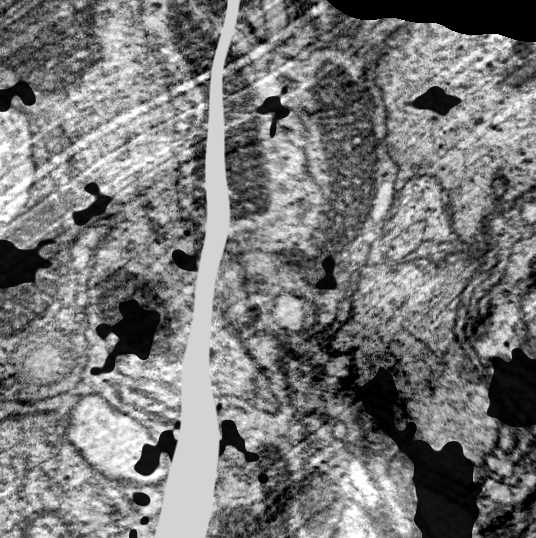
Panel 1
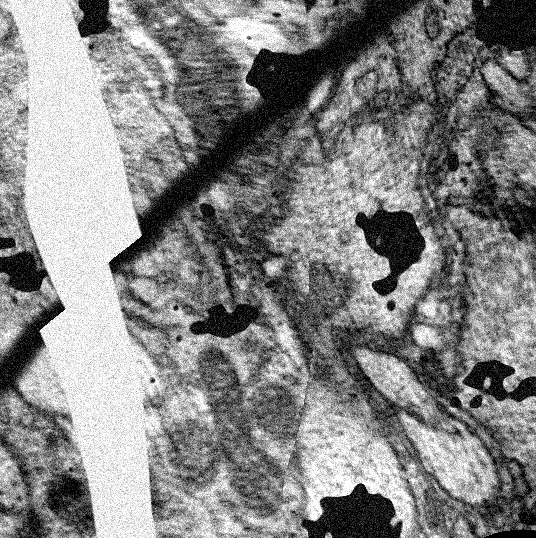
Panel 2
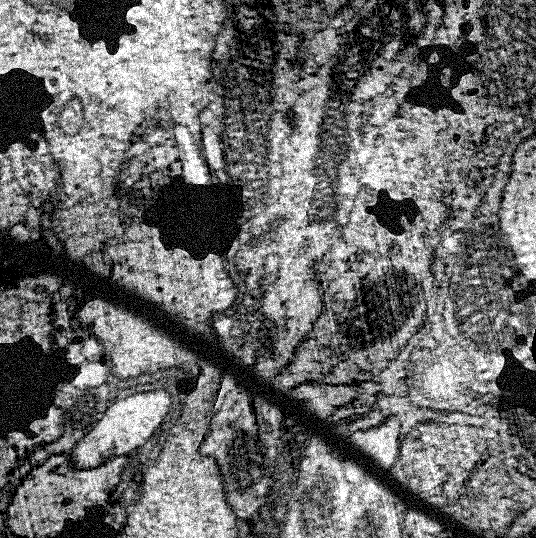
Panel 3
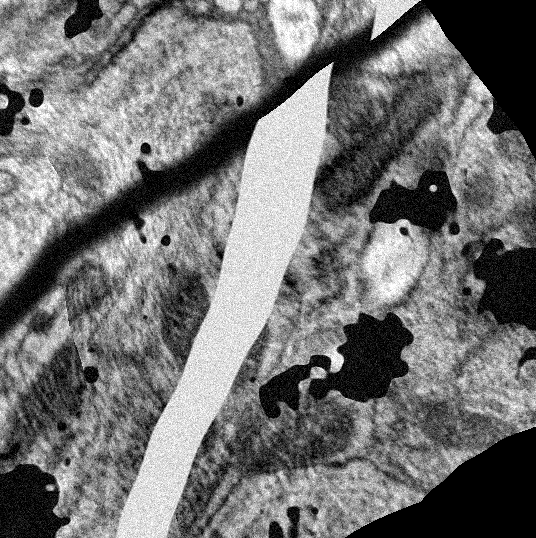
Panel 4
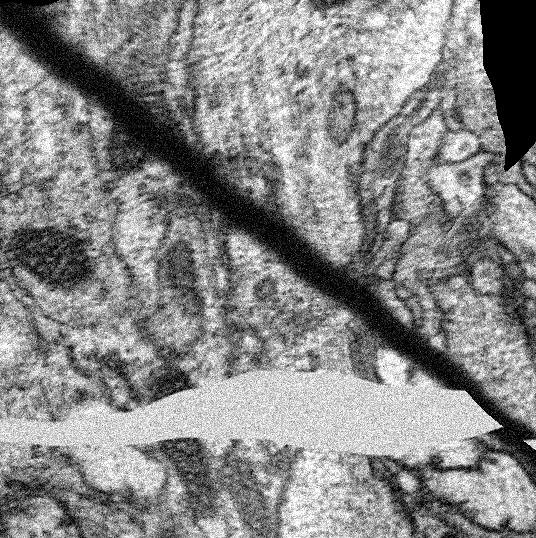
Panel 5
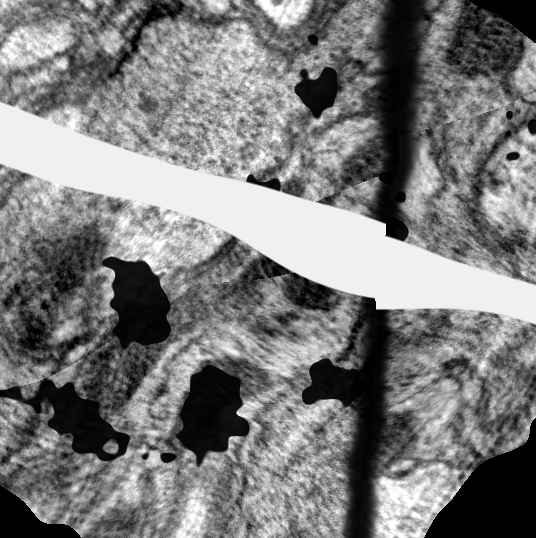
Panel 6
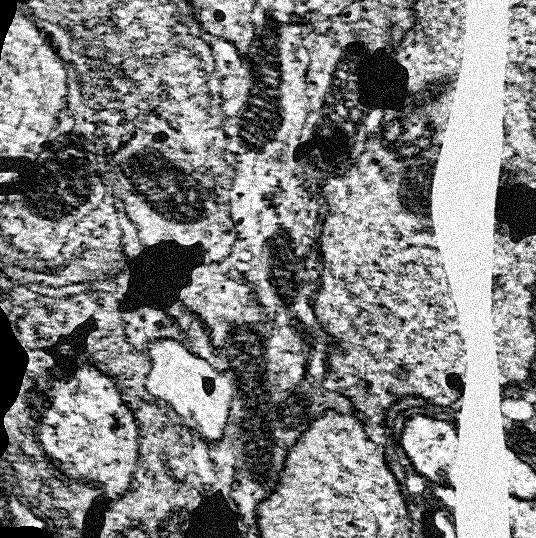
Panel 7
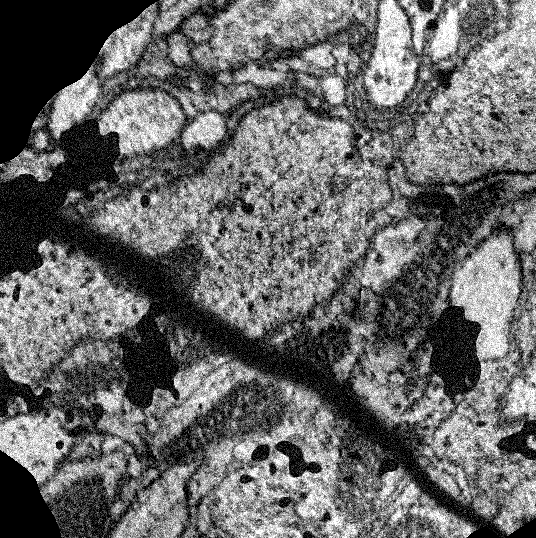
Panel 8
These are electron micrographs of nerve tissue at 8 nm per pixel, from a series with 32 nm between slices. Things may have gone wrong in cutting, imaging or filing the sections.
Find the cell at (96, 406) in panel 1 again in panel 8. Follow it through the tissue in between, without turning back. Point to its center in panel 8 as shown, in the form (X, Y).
(484, 290)

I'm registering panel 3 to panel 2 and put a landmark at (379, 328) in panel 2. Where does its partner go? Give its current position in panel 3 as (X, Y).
(144, 363)

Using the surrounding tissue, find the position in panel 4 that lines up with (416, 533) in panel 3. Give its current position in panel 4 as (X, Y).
(510, 241)

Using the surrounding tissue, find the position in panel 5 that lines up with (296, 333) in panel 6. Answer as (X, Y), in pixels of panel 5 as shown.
(151, 225)

